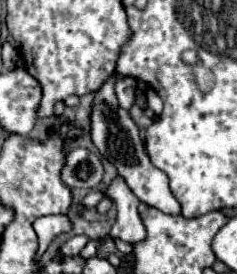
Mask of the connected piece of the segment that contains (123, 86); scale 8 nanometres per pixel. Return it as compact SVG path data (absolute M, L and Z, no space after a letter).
M122 76L116 82L116 92L118 92L118 100L120 100L122 108L130 108L132 106L134 96L136 96L138 90L140 90L140 86L138 86L138 80L134 76Z

